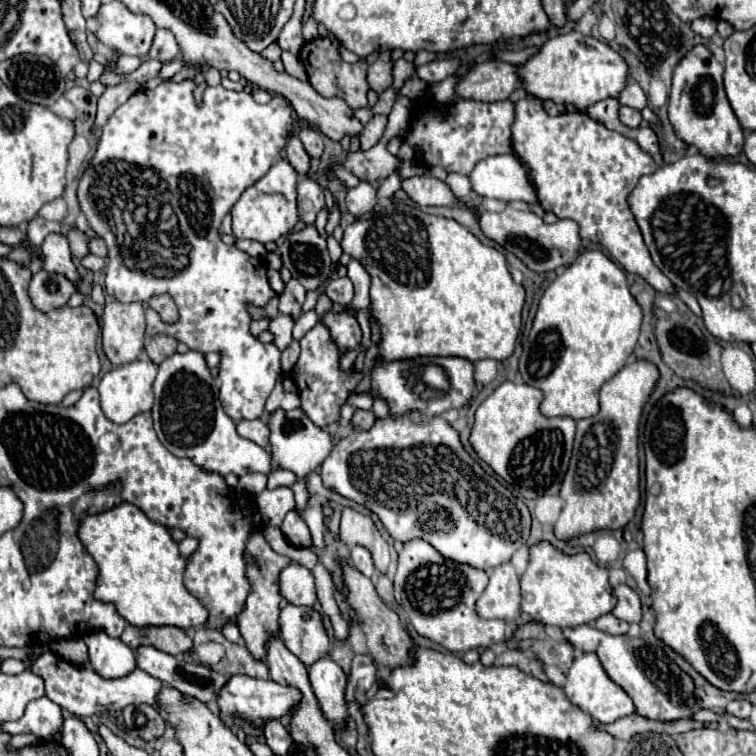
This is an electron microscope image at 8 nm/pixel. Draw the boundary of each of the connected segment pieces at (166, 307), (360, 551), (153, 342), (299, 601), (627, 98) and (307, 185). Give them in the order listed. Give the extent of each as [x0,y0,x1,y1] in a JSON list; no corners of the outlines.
[[150,294,178,324],[352,546,376,578],[146,334,176,364],[278,564,316,606],[618,80,646,110],[298,178,324,224]]

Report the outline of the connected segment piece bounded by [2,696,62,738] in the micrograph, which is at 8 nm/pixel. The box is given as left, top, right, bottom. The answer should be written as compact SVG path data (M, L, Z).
M42 696L38 700L32 700L26 706L26 712L18 722L10 722L2 726L2 732L8 732L8 734L30 732L40 738L46 738L54 734L58 728L62 728L62 710L58 704Z

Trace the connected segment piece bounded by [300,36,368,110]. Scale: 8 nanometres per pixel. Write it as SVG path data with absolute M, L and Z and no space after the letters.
M314 38L310 42L306 42L300 50L300 60L308 72L308 82L312 84L312 88L326 96L326 98L332 98L332 96L338 96L342 100L346 100L346 104L352 108L352 110L358 110L362 106L368 106L368 82L366 82L366 70L368 66L364 64L348 64L342 60L338 48L332 44L330 38Z

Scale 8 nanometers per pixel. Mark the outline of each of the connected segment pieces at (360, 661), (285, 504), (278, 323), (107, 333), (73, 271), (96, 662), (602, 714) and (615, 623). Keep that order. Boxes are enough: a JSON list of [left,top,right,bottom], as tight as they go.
[[346,654,378,702],[256,486,296,528],[268,314,294,350],[102,302,146,366],[42,234,82,286],[84,632,138,678],[564,652,634,724],[594,614,630,634]]

